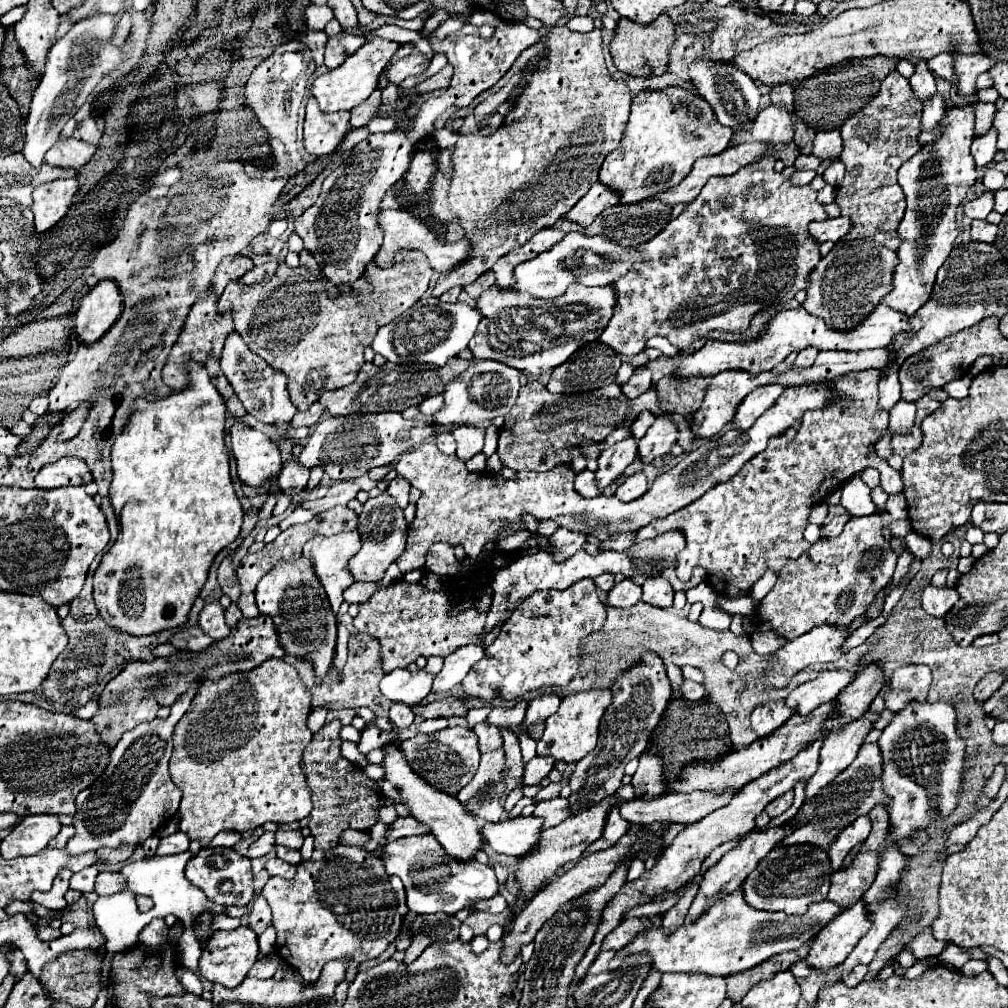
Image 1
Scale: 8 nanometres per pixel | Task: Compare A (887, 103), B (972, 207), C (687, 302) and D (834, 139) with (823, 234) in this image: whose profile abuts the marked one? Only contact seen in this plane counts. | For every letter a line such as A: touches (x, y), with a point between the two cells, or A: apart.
A: touches (849, 229)
B: apart
C: touches (808, 231)
D: apart

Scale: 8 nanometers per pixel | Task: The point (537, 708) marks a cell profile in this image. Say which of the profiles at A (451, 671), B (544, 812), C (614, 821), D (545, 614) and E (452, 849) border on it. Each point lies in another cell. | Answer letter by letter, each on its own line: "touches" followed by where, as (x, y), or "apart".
A: apart
B: apart
C: apart
D: touches (549, 692)
E: apart

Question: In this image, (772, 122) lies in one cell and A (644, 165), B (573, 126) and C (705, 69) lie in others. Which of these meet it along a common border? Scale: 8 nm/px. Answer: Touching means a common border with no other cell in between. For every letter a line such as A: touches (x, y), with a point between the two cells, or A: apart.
A: touches (730, 138)
B: apart
C: touches (750, 124)

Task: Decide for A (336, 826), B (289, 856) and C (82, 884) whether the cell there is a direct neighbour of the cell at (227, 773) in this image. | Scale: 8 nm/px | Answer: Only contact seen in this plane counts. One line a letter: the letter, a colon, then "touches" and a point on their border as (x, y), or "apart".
A: touches (305, 777)
B: apart
C: apart

